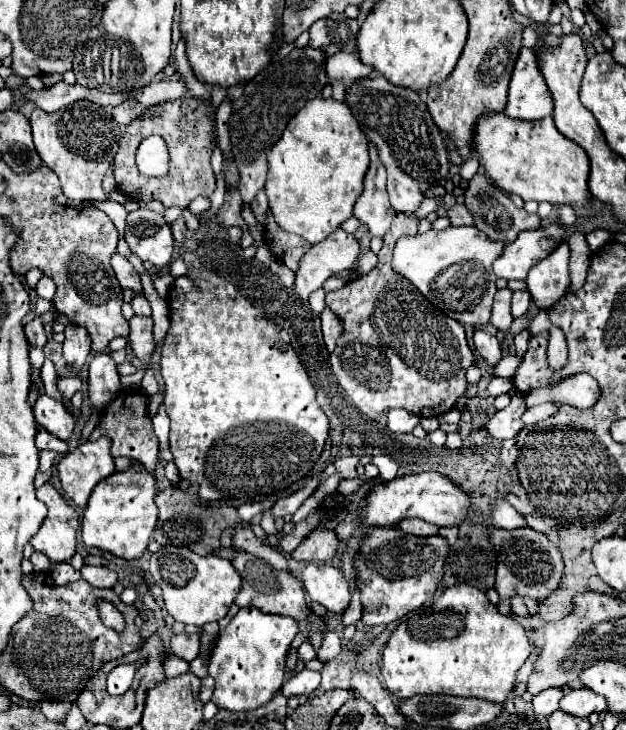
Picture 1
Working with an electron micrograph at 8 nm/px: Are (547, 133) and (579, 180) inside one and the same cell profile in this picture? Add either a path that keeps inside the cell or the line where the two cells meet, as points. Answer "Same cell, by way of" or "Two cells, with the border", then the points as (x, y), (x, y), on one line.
Same cell, by way of (564, 159)

